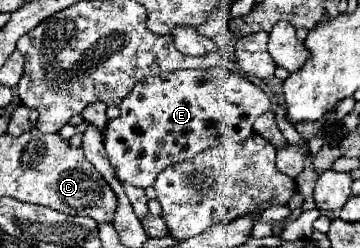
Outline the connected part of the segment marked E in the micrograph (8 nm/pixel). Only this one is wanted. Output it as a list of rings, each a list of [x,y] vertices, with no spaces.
[[[224,66],[208,70],[178,70],[168,74],[168,80],[158,76],[146,76],[122,100],[120,116],[108,120],[102,132],[102,142],[118,180],[122,184],[132,184],[136,188],[148,188],[154,184],[160,170],[184,160],[194,160],[196,154],[200,154],[206,148],[212,148],[222,140],[244,142],[248,136],[252,136],[256,118],[268,110],[270,98],[256,84],[252,84],[240,74],[230,72]]]

